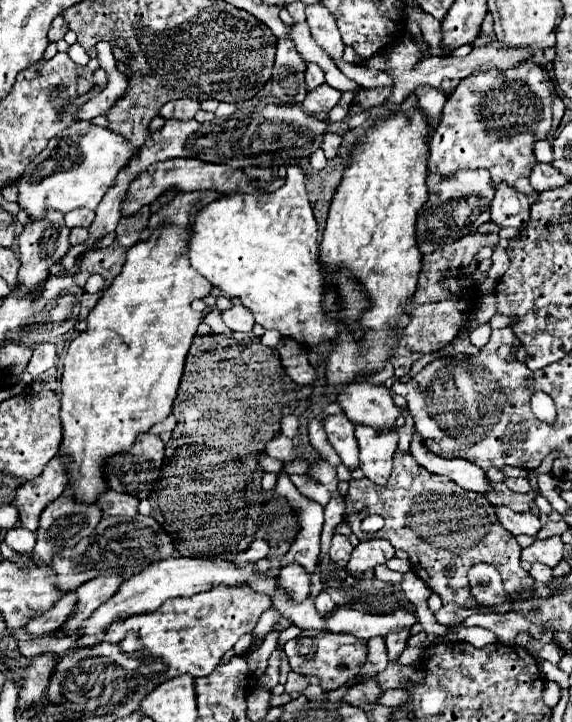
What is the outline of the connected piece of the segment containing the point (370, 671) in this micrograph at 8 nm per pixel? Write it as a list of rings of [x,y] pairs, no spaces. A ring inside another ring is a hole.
[[[373,637],[371,641],[367,641],[367,649],[369,649],[369,657],[367,657],[367,665],[361,667],[359,681],[375,677],[387,667],[387,647],[381,637]]]

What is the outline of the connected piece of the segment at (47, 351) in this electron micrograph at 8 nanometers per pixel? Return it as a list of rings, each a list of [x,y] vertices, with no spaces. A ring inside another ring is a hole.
[[[41,343],[33,349],[33,357],[27,365],[27,373],[31,377],[37,377],[39,373],[47,371],[49,367],[55,365],[55,357],[57,357],[57,347],[53,343]]]

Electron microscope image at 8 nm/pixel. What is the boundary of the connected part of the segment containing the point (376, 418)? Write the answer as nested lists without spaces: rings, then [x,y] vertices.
[[[367,381],[345,385],[337,395],[337,403],[353,423],[375,429],[393,429],[401,413],[383,385],[371,385]]]

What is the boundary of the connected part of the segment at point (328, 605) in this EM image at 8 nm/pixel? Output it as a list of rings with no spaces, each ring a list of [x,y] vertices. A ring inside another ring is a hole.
[[[321,591],[321,593],[317,595],[315,605],[317,605],[319,613],[329,613],[331,609],[335,609],[335,603],[333,603],[333,599],[329,597],[329,593],[327,593],[327,591]]]

